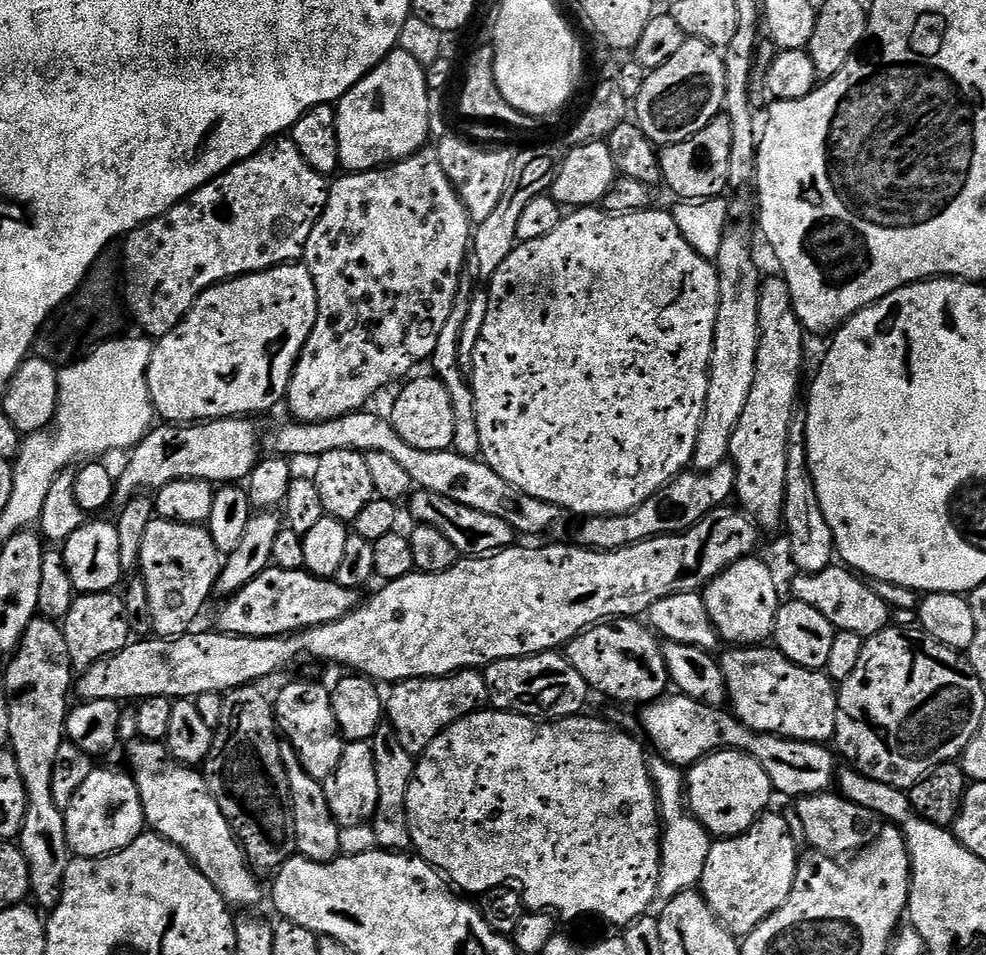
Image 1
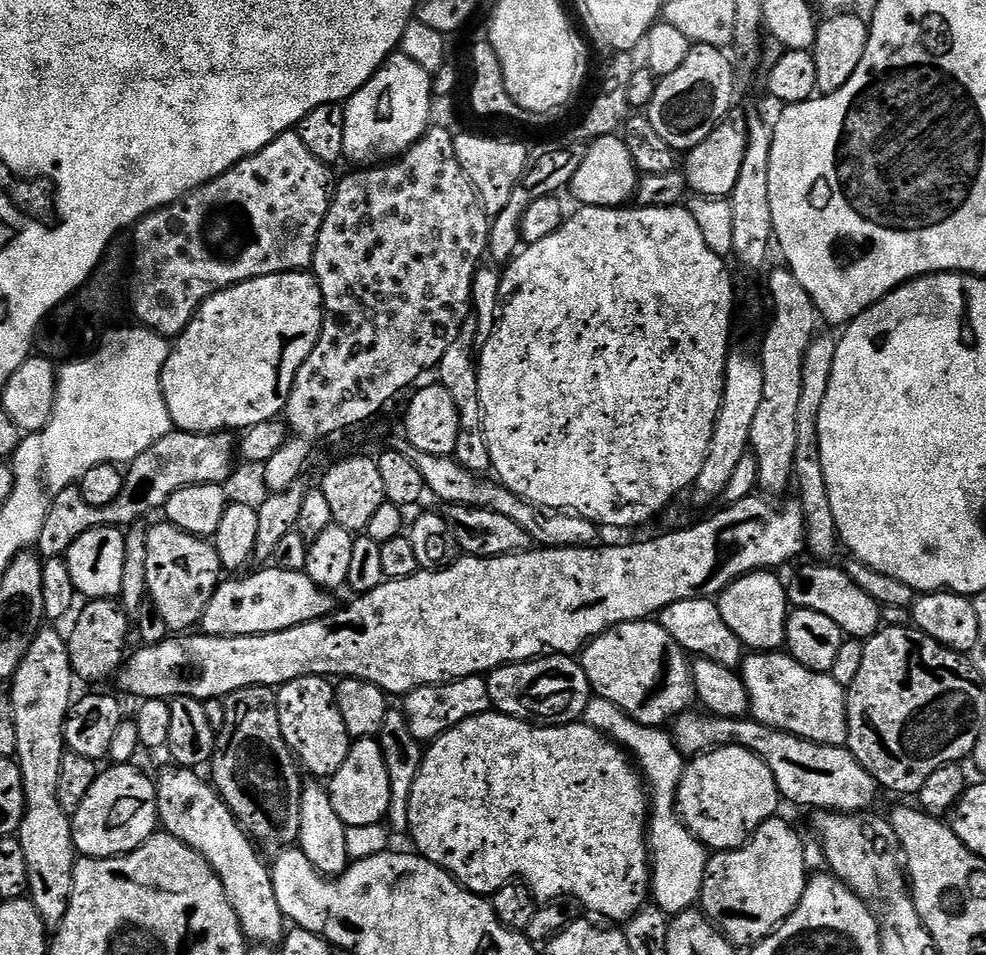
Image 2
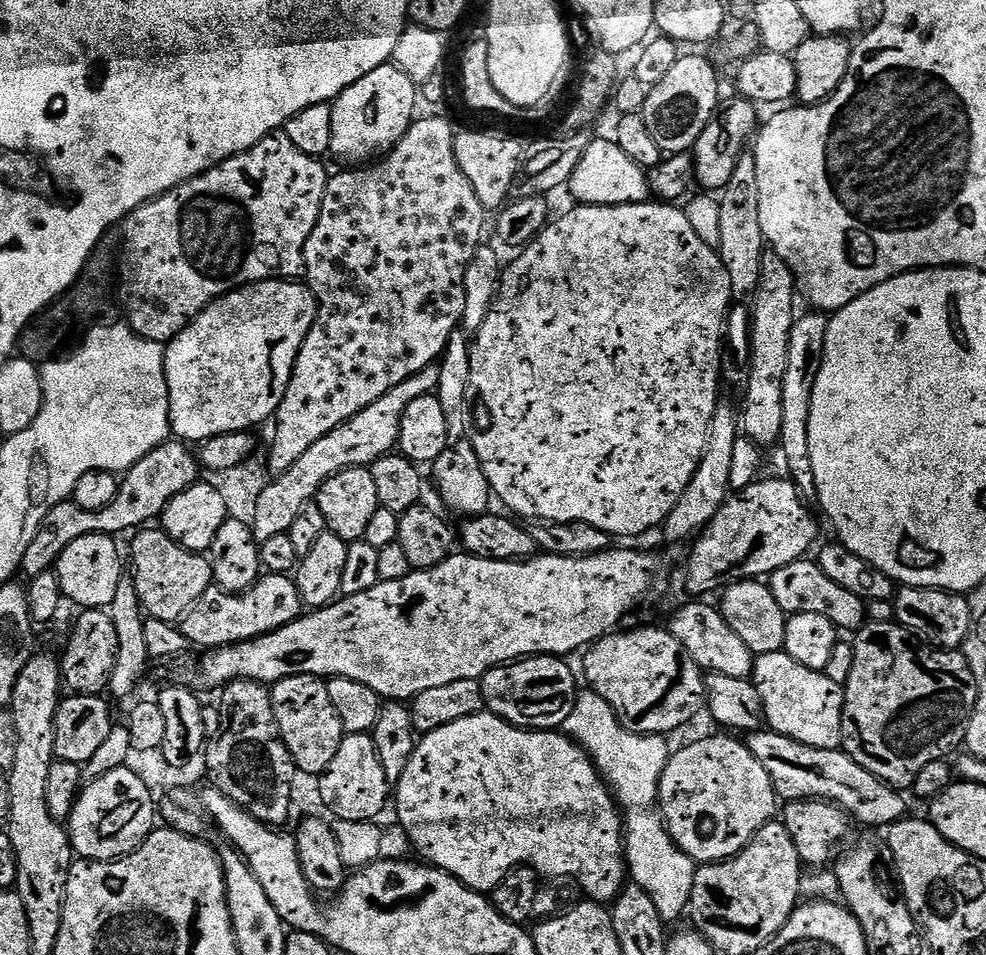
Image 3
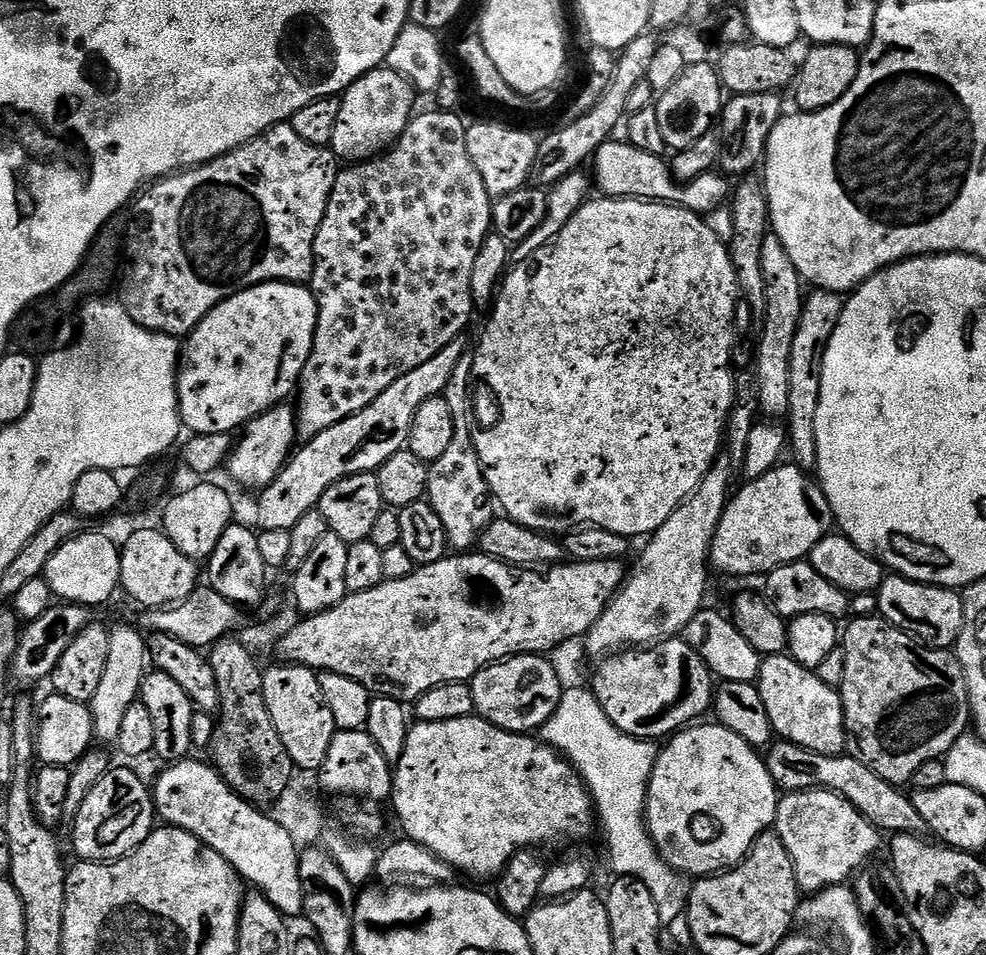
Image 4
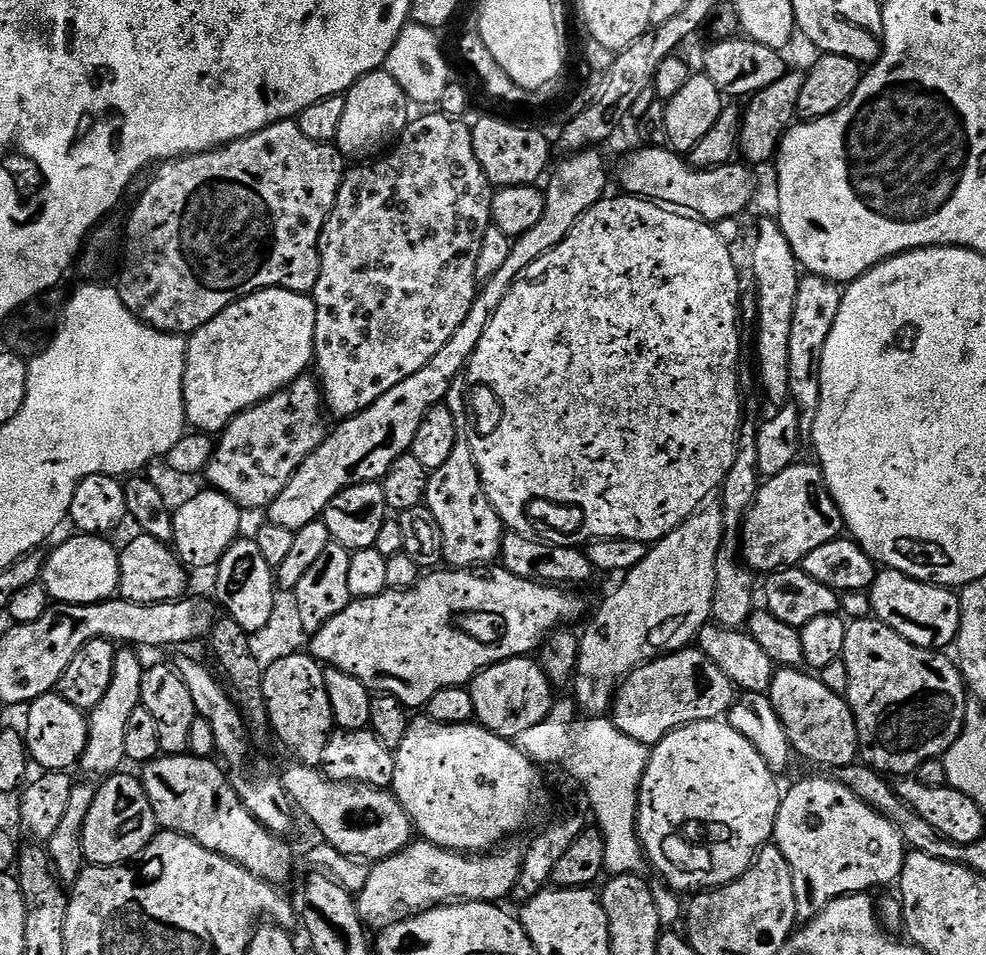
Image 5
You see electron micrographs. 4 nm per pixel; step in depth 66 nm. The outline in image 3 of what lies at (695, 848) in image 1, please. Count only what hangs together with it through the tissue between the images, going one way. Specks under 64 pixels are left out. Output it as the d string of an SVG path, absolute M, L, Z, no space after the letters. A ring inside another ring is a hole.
M591 690L581 691L577 695L572 713L562 728L592 757L605 784L612 789L619 803L624 817L626 872L631 883L650 894L650 902L654 902L664 921L672 922L685 915L690 894L694 890L694 874L698 865L683 849L672 843L668 827L660 815L660 779L668 765L669 741L663 736L639 736L637 732L626 730L614 714L610 702Z

